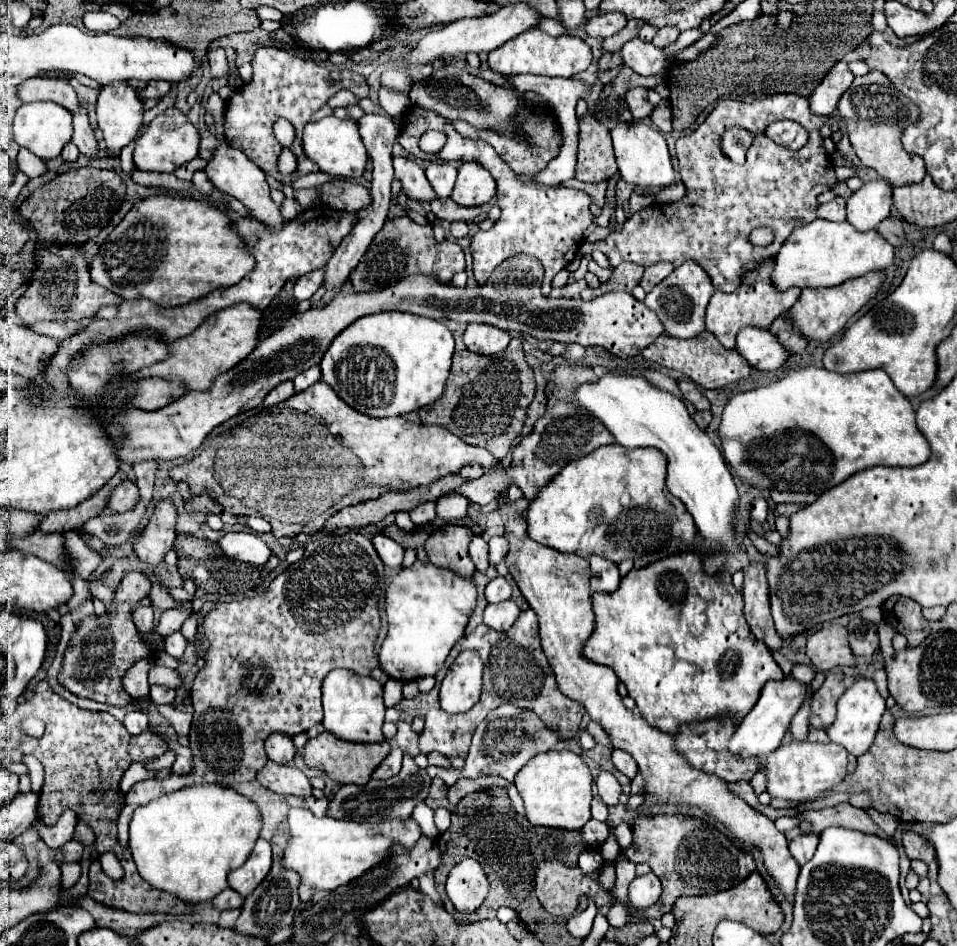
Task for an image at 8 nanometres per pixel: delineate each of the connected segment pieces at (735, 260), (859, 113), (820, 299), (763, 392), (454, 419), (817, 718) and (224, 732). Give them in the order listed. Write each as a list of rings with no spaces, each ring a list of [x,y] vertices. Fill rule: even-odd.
[[[791,93],[771,95],[761,103],[719,101],[703,125],[675,143],[681,181],[687,187],[685,197],[675,203],[653,203],[633,213],[619,233],[609,233],[597,243],[583,243],[579,253],[589,255],[599,249],[613,267],[623,261],[633,261],[643,267],[669,261],[679,267],[691,259],[707,271],[715,289],[723,293],[735,291],[747,271],[755,271],[763,261],[777,255],[779,247],[793,231],[789,223],[811,223],[817,211],[817,197],[839,183],[821,137],[821,127],[827,121],[829,117],[811,113],[809,99]],[[781,119],[797,121],[809,131],[809,141],[803,149],[789,151],[763,135],[769,123]],[[729,127],[741,127],[755,135],[743,165],[727,159],[719,147],[719,137]],[[755,227],[771,227],[775,241],[767,247],[751,245],[749,235]]]
[[[869,71],[863,77],[855,77],[851,87],[843,93],[837,111],[841,113],[851,145],[865,167],[871,167],[879,177],[887,179],[893,187],[919,183],[925,177],[925,163],[919,155],[911,155],[901,145],[903,127],[919,121],[919,107],[899,93],[893,83],[881,71]]]
[[[871,271],[863,277],[855,277],[849,279],[847,283],[835,285],[835,287],[827,287],[827,289],[803,289],[801,297],[797,299],[797,303],[791,307],[791,311],[787,311],[785,315],[789,315],[795,323],[795,327],[809,339],[809,341],[827,341],[829,337],[833,337],[837,331],[841,331],[845,327],[845,323],[871,299],[875,297],[875,293],[879,291],[881,283],[885,281],[885,273],[883,271]]]
[[[819,367],[793,369],[767,387],[735,395],[723,411],[719,437],[727,463],[749,485],[777,491],[809,491],[815,495],[843,483],[843,479],[857,471],[875,465],[917,467],[931,455],[927,439],[917,431],[915,409],[909,399],[897,391],[891,377],[879,369],[849,375]]]
[[[511,339],[509,347],[493,357],[477,355],[471,351],[455,351],[453,367],[445,385],[445,395],[419,411],[425,425],[441,425],[469,445],[485,447],[503,459],[515,437],[521,435],[527,407],[535,397],[535,377],[525,361],[523,345]]]
[[[827,673],[825,683],[811,697],[811,717],[809,727],[827,729],[835,721],[835,705],[839,697],[851,687],[855,677],[845,673]]]
[[[343,531],[343,533],[327,533],[327,535],[321,535],[319,539],[307,543],[305,547],[305,555],[301,561],[289,565],[281,575],[277,575],[269,589],[263,593],[263,595],[257,595],[257,597],[251,597],[251,599],[243,599],[243,601],[231,601],[231,603],[217,603],[215,609],[209,611],[209,615],[205,617],[203,621],[203,629],[205,633],[199,635],[199,639],[207,641],[211,645],[209,653],[203,657],[207,661],[205,669],[199,671],[199,675],[195,677],[195,683],[191,687],[191,701],[193,701],[193,723],[191,723],[191,733],[189,733],[189,747],[191,747],[191,753],[193,753],[193,771],[189,775],[169,775],[167,779],[151,779],[151,781],[141,781],[141,783],[135,783],[133,789],[127,793],[125,797],[125,807],[119,815],[119,843],[121,845],[127,845],[127,831],[129,831],[129,821],[133,817],[133,811],[143,805],[143,803],[149,803],[151,799],[155,797],[161,797],[165,793],[171,793],[171,791],[177,791],[181,787],[187,787],[187,785],[193,785],[193,783],[223,783],[223,785],[235,785],[235,783],[245,783],[245,781],[253,781],[257,771],[267,763],[267,757],[263,755],[263,741],[279,731],[279,733],[287,733],[287,735],[297,735],[297,733],[305,733],[309,731],[313,725],[321,723],[323,719],[323,709],[321,709],[321,703],[319,703],[319,697],[321,697],[321,683],[325,679],[325,675],[331,671],[331,669],[337,669],[337,667],[345,667],[349,671],[355,671],[359,675],[369,675],[371,669],[375,669],[379,665],[377,661],[377,655],[375,655],[375,639],[379,635],[379,609],[377,609],[377,603],[379,603],[379,593],[381,593],[381,587],[385,585],[385,575],[383,575],[383,561],[379,559],[373,543],[369,537],[357,533],[357,531]]]

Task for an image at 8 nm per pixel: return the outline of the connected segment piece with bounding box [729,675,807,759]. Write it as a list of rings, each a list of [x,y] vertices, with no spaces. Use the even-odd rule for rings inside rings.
[[[785,675],[779,681],[767,681],[765,687],[761,689],[759,701],[755,703],[755,707],[745,715],[745,719],[741,721],[737,733],[731,737],[729,741],[729,749],[735,757],[759,757],[765,759],[771,751],[775,751],[775,747],[781,745],[783,735],[789,729],[789,723],[793,719],[793,715],[799,711],[799,707],[803,705],[807,695],[807,685],[799,683],[795,677]]]

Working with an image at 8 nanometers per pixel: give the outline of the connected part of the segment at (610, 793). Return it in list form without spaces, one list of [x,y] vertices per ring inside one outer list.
[[[601,771],[597,777],[597,789],[599,789],[599,797],[603,799],[603,803],[607,807],[613,807],[619,803],[619,795],[621,795],[621,785],[619,781],[613,777],[613,773],[609,771]]]

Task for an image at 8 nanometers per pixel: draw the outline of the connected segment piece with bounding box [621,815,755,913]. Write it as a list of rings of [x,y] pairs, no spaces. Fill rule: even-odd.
[[[645,815],[635,817],[631,831],[633,843],[629,849],[621,849],[621,855],[631,863],[651,865],[651,871],[661,879],[661,913],[671,913],[675,899],[679,897],[709,895],[731,889],[755,871],[751,853],[739,849],[729,837],[703,819],[685,815]]]

